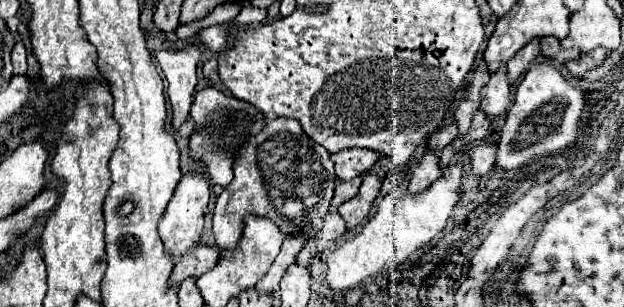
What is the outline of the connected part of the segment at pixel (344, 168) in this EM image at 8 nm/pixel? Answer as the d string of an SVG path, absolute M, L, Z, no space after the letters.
M347 149L347 151L331 155L335 163L335 175L341 181L349 181L357 175L367 173L373 167L373 163L377 161L377 157L379 153L373 149Z

